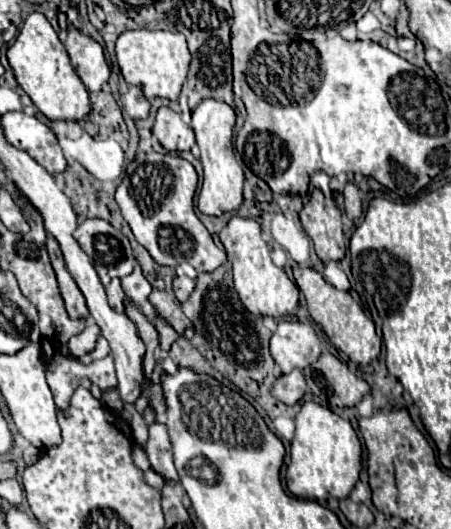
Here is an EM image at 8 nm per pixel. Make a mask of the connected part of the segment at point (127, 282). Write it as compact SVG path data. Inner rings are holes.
M134 266L134 272L122 278L122 288L126 292L126 298L130 298L138 308L148 302L148 296L152 294L152 284L146 280L146 276L142 274L140 266Z

